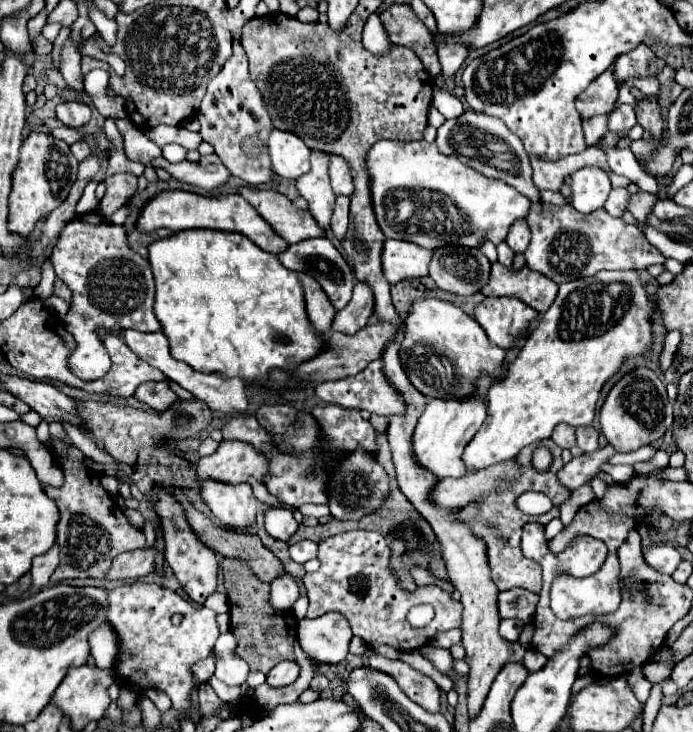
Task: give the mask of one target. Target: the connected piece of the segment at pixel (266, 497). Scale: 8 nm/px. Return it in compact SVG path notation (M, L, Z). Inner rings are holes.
M249 478L247 484L253 486L253 492L255 492L255 496L257 496L261 502L267 502L267 504L273 504L273 506L275 506L275 498L271 498L271 494L265 490L265 486L263 486L261 482L257 482L255 478Z

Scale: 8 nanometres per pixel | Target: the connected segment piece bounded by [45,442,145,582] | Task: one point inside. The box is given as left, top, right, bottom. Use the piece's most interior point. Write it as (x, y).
(92, 531)

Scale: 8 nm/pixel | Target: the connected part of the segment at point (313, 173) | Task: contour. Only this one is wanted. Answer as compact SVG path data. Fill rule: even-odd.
M317 150L311 152L311 170L297 180L297 190L309 202L309 212L317 224L327 230L335 202L335 194L329 184L329 154Z

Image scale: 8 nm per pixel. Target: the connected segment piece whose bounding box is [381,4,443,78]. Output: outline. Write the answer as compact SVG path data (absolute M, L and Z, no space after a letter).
M393 4L389 10L381 14L381 22L391 44L401 44L405 48L411 48L421 58L431 78L441 76L443 70L437 60L437 46L435 46L433 34L415 16L411 6Z

